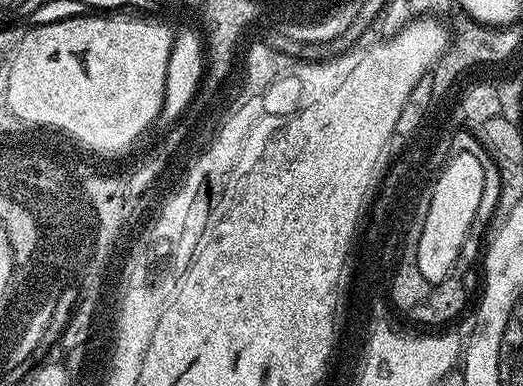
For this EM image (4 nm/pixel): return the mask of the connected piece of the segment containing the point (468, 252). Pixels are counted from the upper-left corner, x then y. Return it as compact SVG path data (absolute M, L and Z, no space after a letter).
M485 151L481 155L482 170L484 170L484 195L480 198L480 207L476 210L476 218L470 227L470 235L466 237L464 246L460 250L460 254L456 258L456 266L450 272L448 278L444 278L439 284L431 287L428 298L424 298L424 302L420 302L420 306L416 306L412 310L412 320L419 326L425 324L442 324L438 326L446 326L449 320L454 320L466 308L466 303L470 300L470 287L474 284L474 267L479 267L480 257L484 252L484 241L486 236L486 223L490 220L490 215L498 208L498 199L502 196L502 176L498 163L490 157L490 153Z

